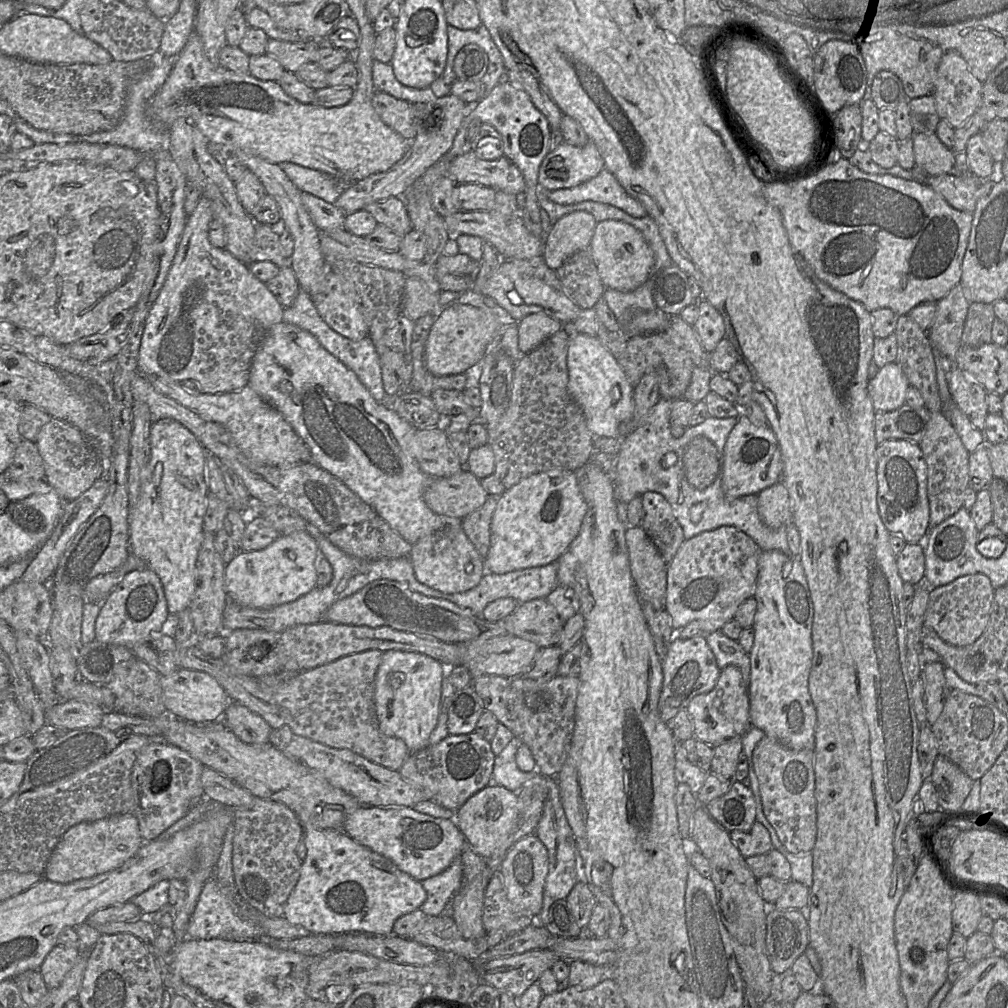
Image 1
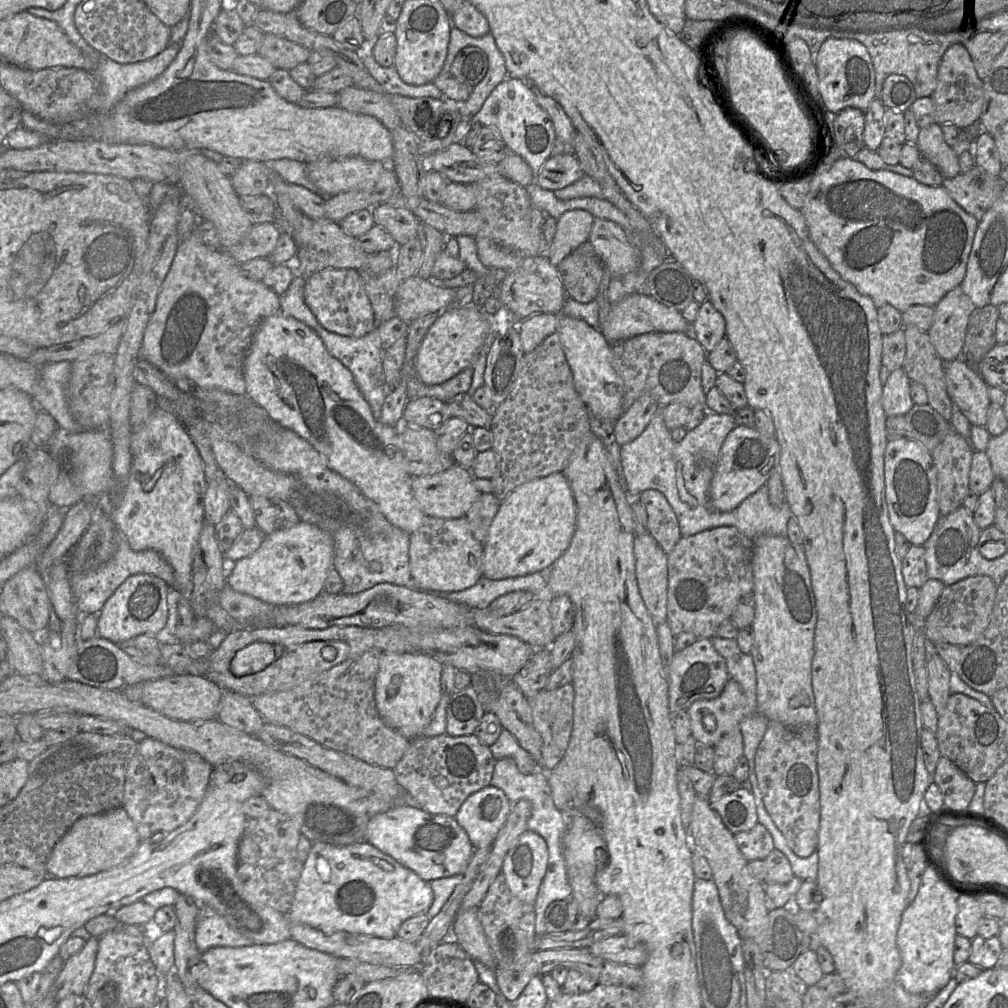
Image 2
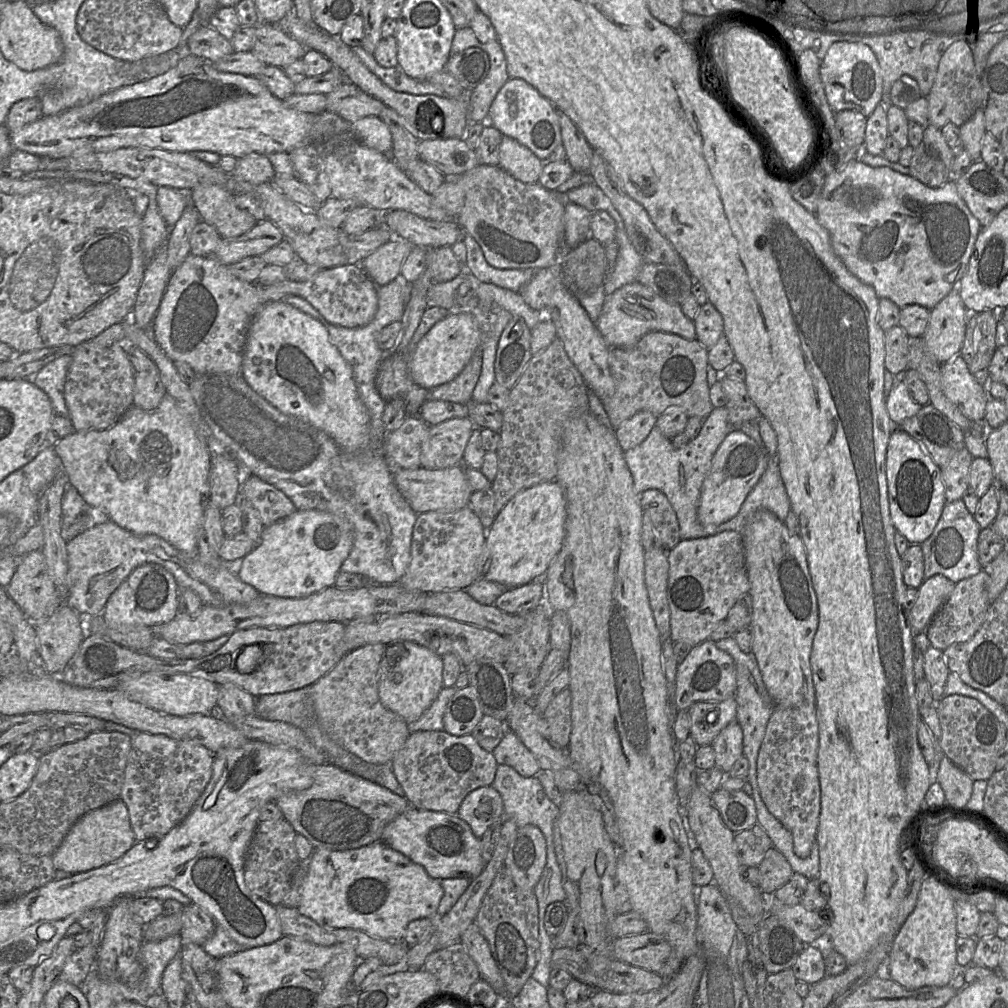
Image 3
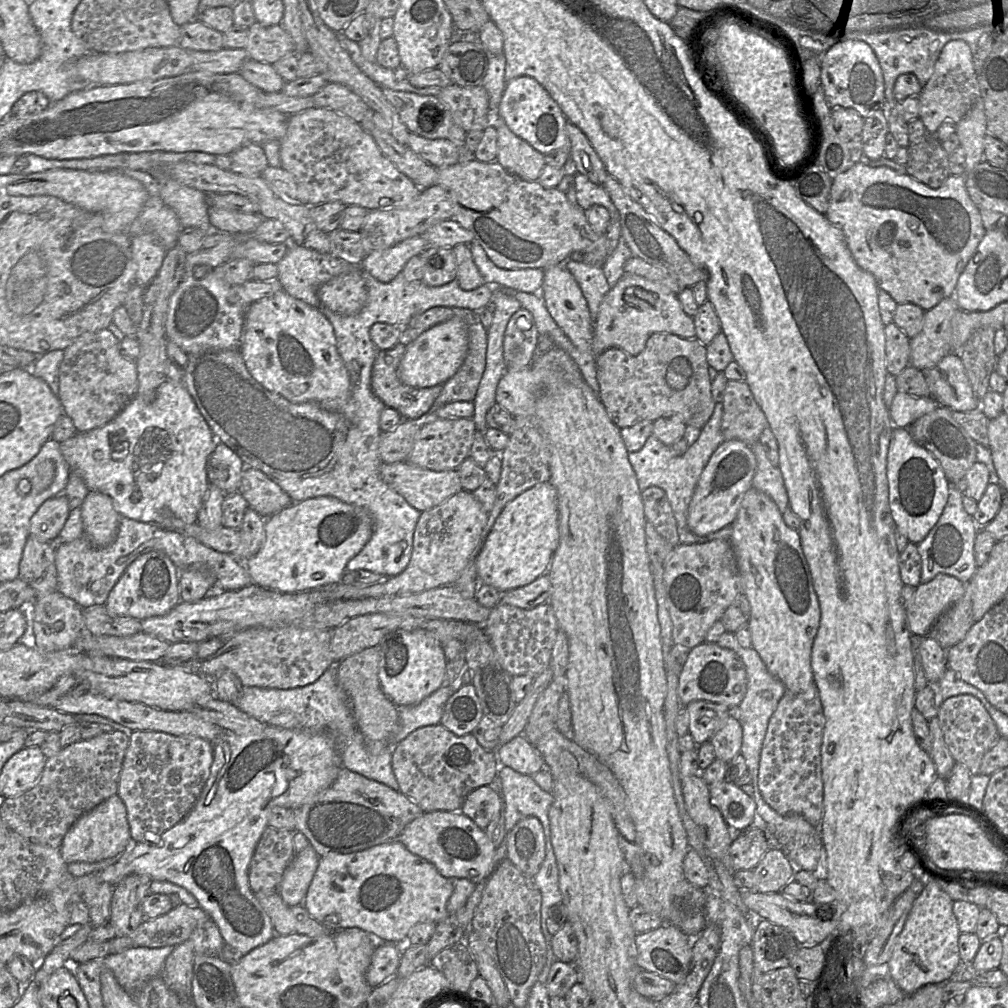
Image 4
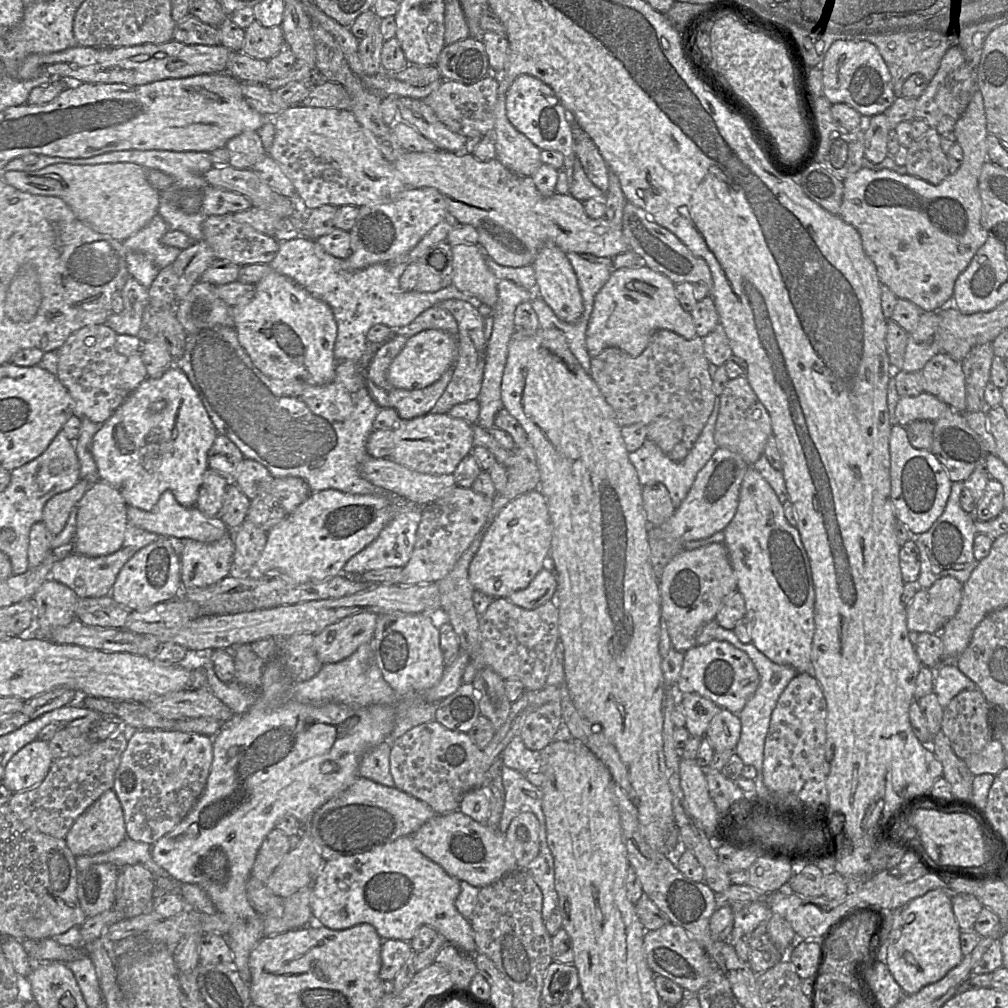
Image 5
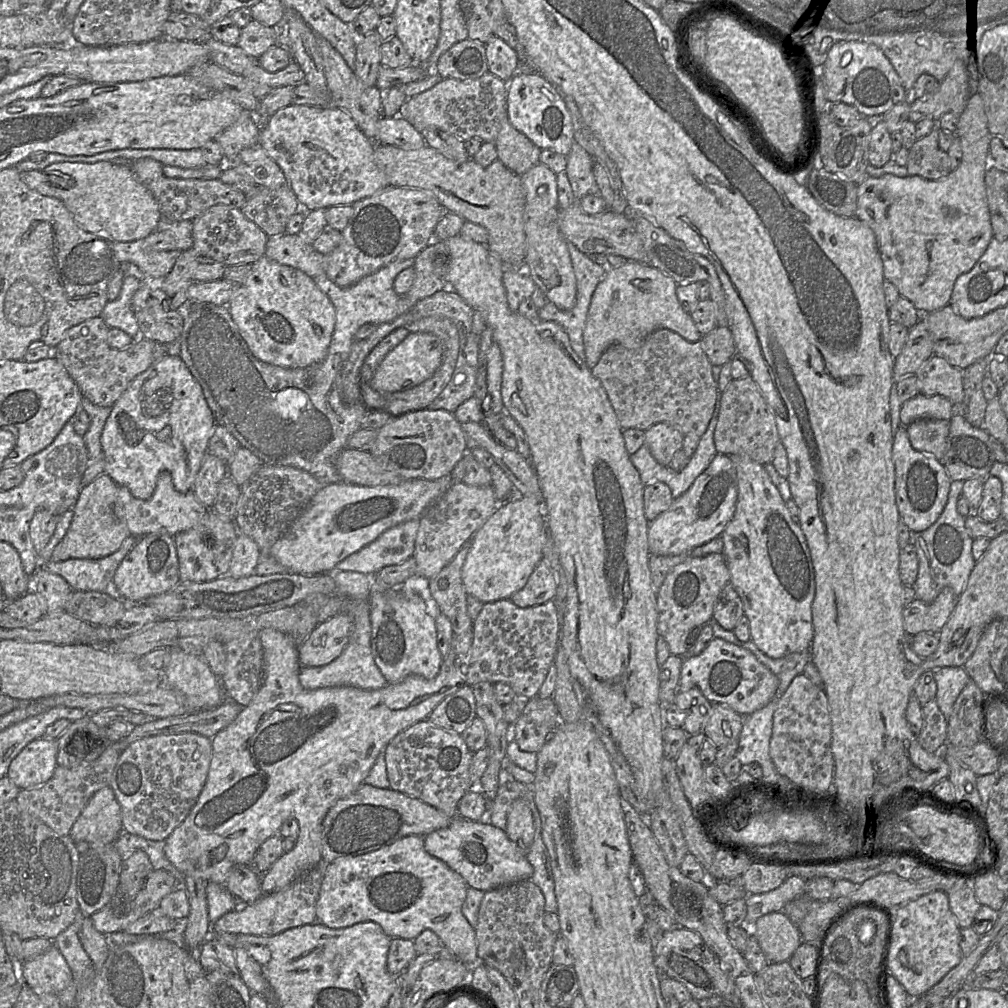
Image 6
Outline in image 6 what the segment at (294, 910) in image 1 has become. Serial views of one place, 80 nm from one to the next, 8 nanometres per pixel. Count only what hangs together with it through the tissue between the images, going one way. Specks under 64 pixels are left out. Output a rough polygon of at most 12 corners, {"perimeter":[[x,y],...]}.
{"perimeter":[[408,835],[329,863],[316,922],[430,929],[468,966],[469,885]]}

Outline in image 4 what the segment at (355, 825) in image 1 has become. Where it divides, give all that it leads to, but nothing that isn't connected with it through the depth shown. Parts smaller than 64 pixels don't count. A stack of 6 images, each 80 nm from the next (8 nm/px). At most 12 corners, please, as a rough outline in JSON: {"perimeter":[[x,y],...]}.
{"perimeter":[[423,812],[398,840],[446,878],[486,881],[506,859],[470,818]]}

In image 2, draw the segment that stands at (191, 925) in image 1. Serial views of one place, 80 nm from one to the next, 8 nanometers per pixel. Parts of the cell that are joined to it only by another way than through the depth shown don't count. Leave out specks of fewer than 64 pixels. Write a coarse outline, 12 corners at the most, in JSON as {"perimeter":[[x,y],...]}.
{"perimeter":[[206,905],[200,906],[195,943],[242,947],[254,942],[229,926]]}

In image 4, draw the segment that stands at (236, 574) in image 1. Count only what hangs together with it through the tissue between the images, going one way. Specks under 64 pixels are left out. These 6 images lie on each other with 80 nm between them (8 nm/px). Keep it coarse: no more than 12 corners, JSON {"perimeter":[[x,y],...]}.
{"perimeter":[[320,496],[267,518],[243,565],[292,594],[341,581],[370,540],[361,507]]}

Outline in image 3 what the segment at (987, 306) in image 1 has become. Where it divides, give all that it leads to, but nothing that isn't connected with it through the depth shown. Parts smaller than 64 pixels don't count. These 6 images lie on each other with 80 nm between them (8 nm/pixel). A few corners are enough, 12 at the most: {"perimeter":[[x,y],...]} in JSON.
{"perimeter":[[999,312],[971,313],[960,351],[986,390]]}

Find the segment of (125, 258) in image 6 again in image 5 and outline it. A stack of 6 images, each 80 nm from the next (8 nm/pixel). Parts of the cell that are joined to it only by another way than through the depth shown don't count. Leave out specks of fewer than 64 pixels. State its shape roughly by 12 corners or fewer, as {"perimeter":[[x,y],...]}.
{"perimeter":[[157,213],[126,240],[127,252],[158,269],[172,265],[181,249],[161,239],[169,227]]}

